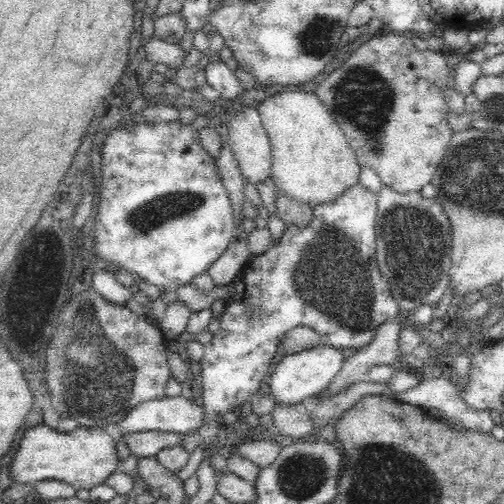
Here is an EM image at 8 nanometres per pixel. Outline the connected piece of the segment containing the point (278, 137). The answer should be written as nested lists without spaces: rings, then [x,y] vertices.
[[[292,87],[279,88],[275,94],[265,97],[256,109],[270,139],[272,153],[270,177],[276,185],[276,190],[289,198],[312,206],[335,200],[342,192],[359,183],[361,164],[357,162],[350,143],[339,124],[332,118],[332,113],[313,90],[308,92],[308,90],[292,90]]]

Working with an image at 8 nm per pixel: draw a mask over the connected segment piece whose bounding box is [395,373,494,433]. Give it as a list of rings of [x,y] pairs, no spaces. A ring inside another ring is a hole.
[[[440,373],[433,379],[421,380],[413,389],[400,390],[395,398],[425,410],[440,408],[444,416],[458,421],[464,430],[490,433],[494,426],[490,411],[471,409],[459,392],[454,379]]]

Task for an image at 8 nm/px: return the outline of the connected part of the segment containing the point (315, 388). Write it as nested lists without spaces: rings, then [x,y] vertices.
[[[322,344],[320,347],[312,347],[296,354],[286,355],[285,358],[272,366],[270,372],[271,394],[279,404],[298,404],[304,398],[320,394],[342,368],[349,352],[335,346]]]

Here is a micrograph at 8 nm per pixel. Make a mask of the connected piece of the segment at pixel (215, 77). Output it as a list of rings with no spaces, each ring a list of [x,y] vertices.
[[[222,61],[209,63],[204,68],[206,83],[220,93],[220,105],[227,105],[244,92],[244,87],[238,83],[236,76],[232,73],[226,63]]]

